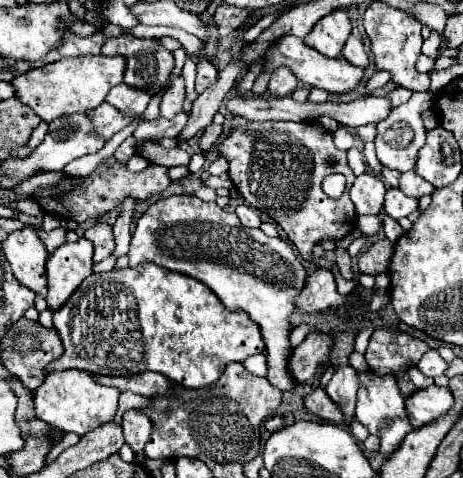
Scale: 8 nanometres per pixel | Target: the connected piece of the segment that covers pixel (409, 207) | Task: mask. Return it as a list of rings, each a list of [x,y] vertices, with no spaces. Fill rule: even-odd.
[[[388,189],[384,209],[390,217],[394,217],[398,221],[398,219],[408,217],[410,213],[414,213],[418,209],[418,199],[404,195],[400,189]]]

